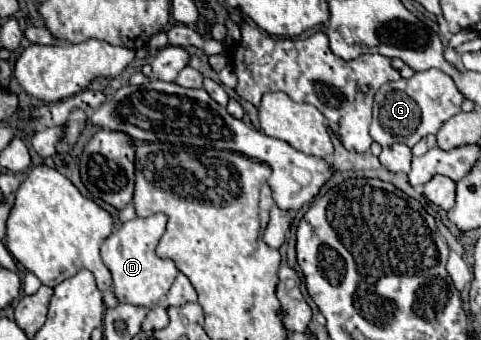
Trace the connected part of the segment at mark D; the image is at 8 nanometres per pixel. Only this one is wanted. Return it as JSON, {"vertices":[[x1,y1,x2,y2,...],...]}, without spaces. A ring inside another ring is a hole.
{"vertices":[[152,214,148,218,136,216,134,220,124,222,118,230,114,230,102,244,100,254,108,270,112,272,112,290,120,298,120,302,130,302,138,306,154,306,158,304,170,290,178,268,172,260,156,256,156,246,160,236,166,230,166,214]]}

